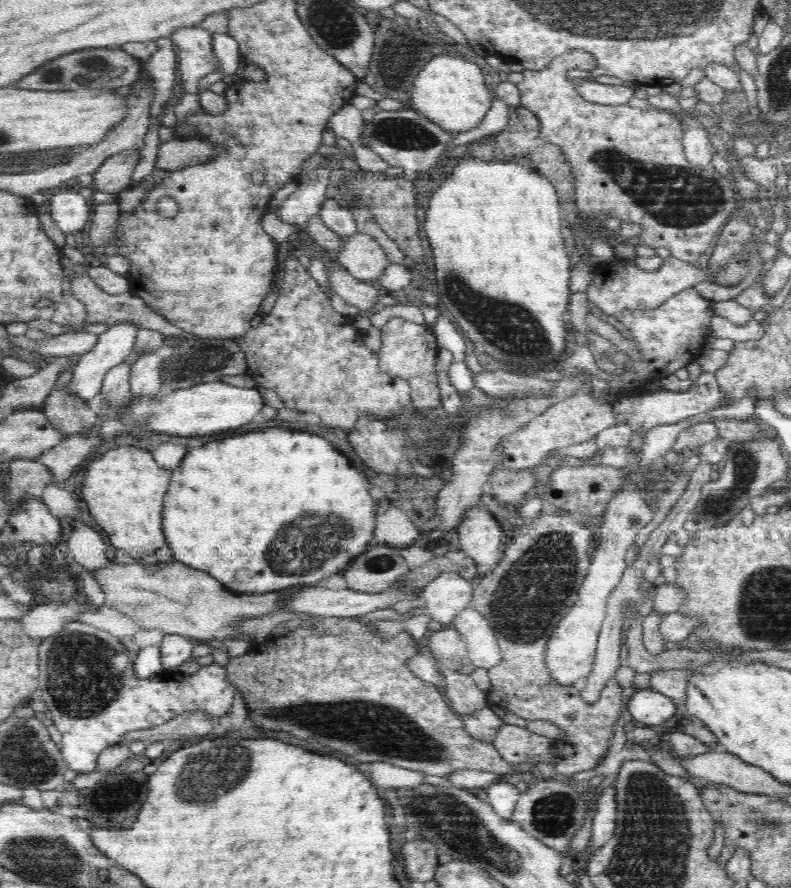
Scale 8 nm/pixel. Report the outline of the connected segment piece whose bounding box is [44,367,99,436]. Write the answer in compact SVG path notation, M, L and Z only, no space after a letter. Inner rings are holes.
M74 367L64 369L56 379L53 389L45 400L44 413L54 429L62 436L84 434L98 427L99 418L94 404L71 396L65 386Z

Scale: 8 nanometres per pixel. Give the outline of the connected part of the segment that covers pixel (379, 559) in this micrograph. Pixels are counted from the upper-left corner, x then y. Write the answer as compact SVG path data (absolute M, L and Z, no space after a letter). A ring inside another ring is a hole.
M377 543L364 551L341 573L346 588L376 594L390 588L411 570L409 562L393 547Z

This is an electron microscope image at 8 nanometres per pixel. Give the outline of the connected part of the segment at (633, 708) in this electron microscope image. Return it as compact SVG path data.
M648 688L627 695L625 706L632 714L634 722L637 721L649 729L667 723L677 711L675 704L675 700Z

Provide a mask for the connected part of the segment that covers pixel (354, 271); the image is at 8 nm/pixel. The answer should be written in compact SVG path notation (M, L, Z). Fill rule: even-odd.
M366 234L346 238L341 252L331 256L360 281L379 280L384 275L384 268L390 264L382 246Z

